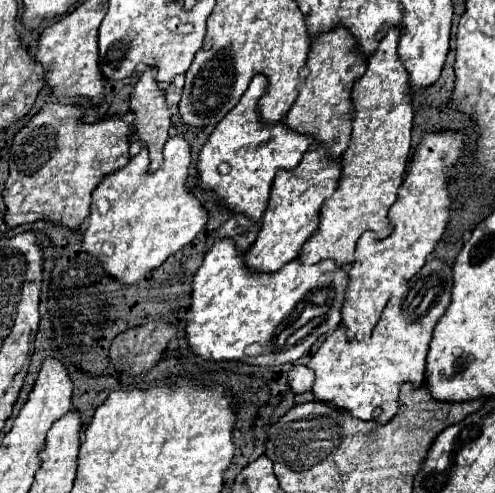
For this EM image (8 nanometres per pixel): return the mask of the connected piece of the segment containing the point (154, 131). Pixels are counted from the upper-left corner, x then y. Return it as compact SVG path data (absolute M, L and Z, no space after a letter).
M148 68L134 86L130 112L134 114L134 132L150 152L150 172L154 172L162 164L162 148L172 124L164 92L158 90L156 68Z

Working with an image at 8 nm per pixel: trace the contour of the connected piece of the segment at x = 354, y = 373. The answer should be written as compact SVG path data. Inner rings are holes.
M432 260L422 266L422 270L412 278L410 288L398 304L388 304L376 324L370 342L350 344L344 336L344 328L326 338L320 350L310 358L308 368L314 370L316 380L312 394L318 402L330 404L338 410L348 410L354 418L376 420L388 416L388 420L398 410L398 392L404 382L416 388L424 384L426 354L432 340L432 330L444 310L450 304L450 284L452 268L442 260Z

